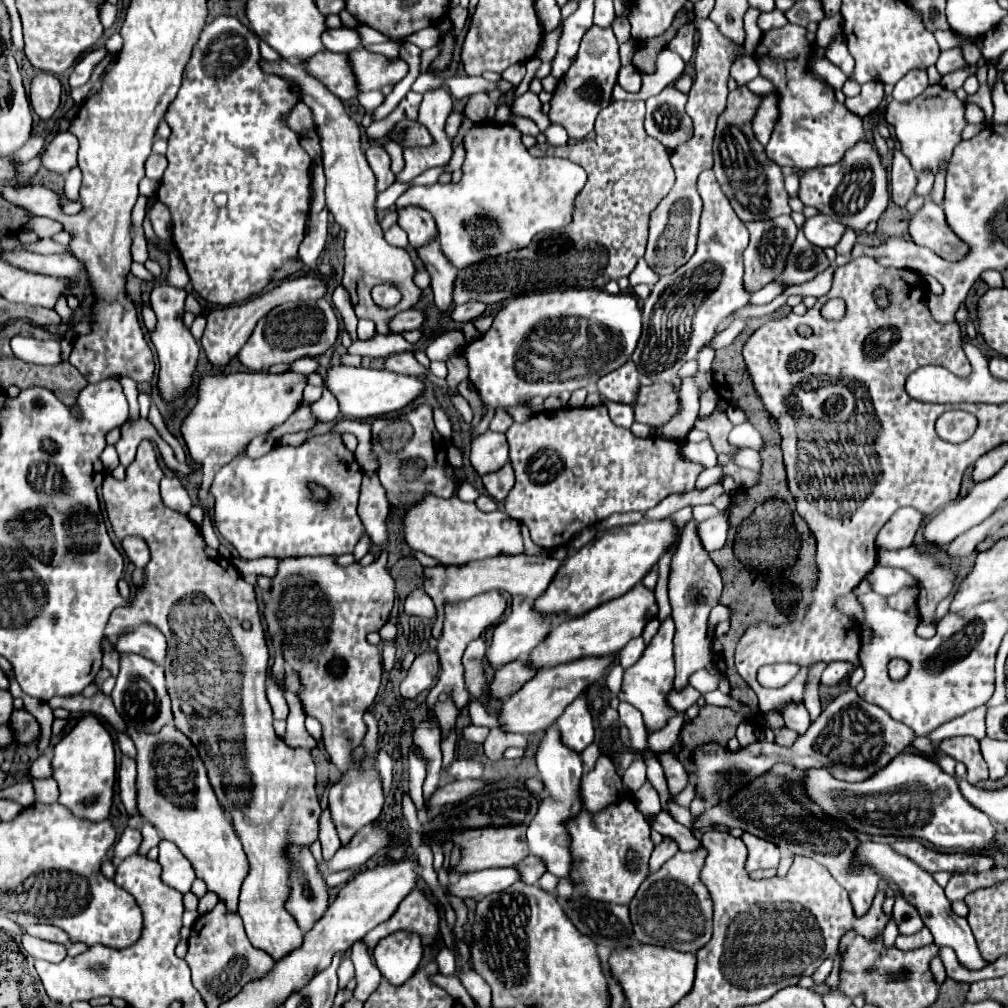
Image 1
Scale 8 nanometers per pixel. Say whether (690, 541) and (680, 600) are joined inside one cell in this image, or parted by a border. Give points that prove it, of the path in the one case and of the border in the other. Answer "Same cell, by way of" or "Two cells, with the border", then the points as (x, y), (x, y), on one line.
Same cell, by way of (682, 570)

